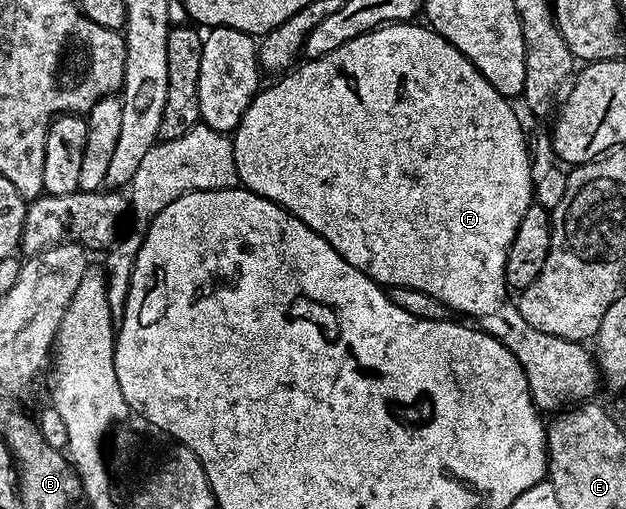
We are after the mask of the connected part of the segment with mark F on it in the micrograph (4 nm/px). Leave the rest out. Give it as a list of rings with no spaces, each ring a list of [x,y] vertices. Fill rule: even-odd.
[[[417,22],[408,23],[394,23],[383,24],[380,28],[372,29],[367,33],[363,33],[357,38],[351,38],[350,41],[344,42],[343,46],[339,46],[337,50],[331,50],[326,56],[315,58],[314,60],[305,60],[298,63],[292,70],[284,73],[280,78],[274,82],[270,88],[262,87],[254,96],[253,101],[247,106],[247,110],[243,114],[243,118],[239,122],[236,132],[232,133],[231,139],[233,142],[233,153],[235,154],[235,170],[237,171],[238,181],[249,191],[259,194],[263,198],[267,198],[271,202],[275,202],[281,208],[285,208],[292,216],[299,218],[311,230],[315,230],[324,238],[337,253],[343,257],[347,262],[351,262],[351,266],[355,266],[363,274],[367,274],[372,280],[376,280],[382,286],[389,288],[410,288],[411,290],[423,290],[423,294],[431,294],[431,298],[435,298],[441,304],[445,305],[446,309],[457,312],[462,312],[465,316],[474,316],[476,323],[480,325],[484,331],[488,332],[490,336],[494,336],[496,340],[501,340],[507,346],[507,350],[511,350],[511,354],[515,354],[515,358],[520,362],[521,368],[525,372],[530,385],[530,392],[533,395],[534,403],[538,409],[546,410],[545,408],[553,408],[552,410],[564,410],[572,405],[582,402],[589,402],[594,399],[593,396],[597,392],[597,380],[599,384],[599,364],[595,359],[594,353],[589,352],[584,343],[573,342],[567,346],[567,342],[563,338],[555,338],[551,334],[543,334],[539,330],[535,330],[535,326],[531,326],[531,322],[527,322],[527,318],[523,318],[523,314],[519,314],[516,303],[512,299],[505,300],[511,295],[511,289],[505,282],[505,267],[507,266],[507,254],[511,250],[511,242],[515,238],[515,232],[519,230],[519,224],[523,222],[523,216],[527,214],[529,205],[534,203],[533,198],[533,181],[535,179],[534,169],[529,169],[529,148],[525,145],[525,132],[521,129],[521,120],[517,117],[517,112],[512,108],[510,101],[499,92],[480,73],[475,65],[472,64],[459,50],[445,40],[437,32],[429,26],[422,26],[420,28]]]

